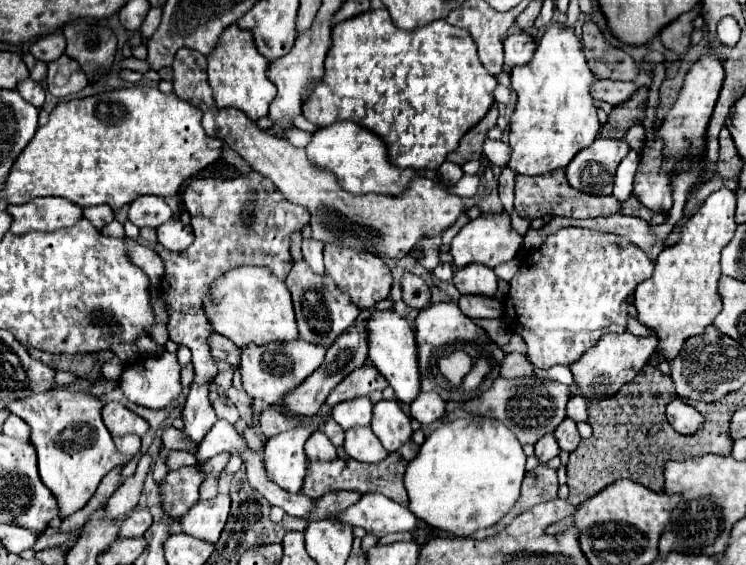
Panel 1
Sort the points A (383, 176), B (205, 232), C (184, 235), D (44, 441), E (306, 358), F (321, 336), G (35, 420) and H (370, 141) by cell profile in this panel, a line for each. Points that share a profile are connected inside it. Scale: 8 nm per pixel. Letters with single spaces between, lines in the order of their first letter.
A H
B
C
D G
E
F

